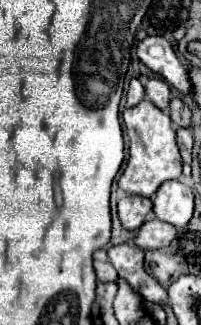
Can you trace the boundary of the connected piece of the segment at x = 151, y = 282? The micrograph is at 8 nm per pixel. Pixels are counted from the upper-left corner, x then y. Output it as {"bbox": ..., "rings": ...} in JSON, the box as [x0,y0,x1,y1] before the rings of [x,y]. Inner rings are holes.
{"bbox":[108,244,168,304],"rings":[[[118,244],[108,250],[110,262],[118,276],[126,278],[128,284],[140,292],[148,302],[162,304],[168,300],[168,292],[144,270],[144,250],[130,244]]]}

